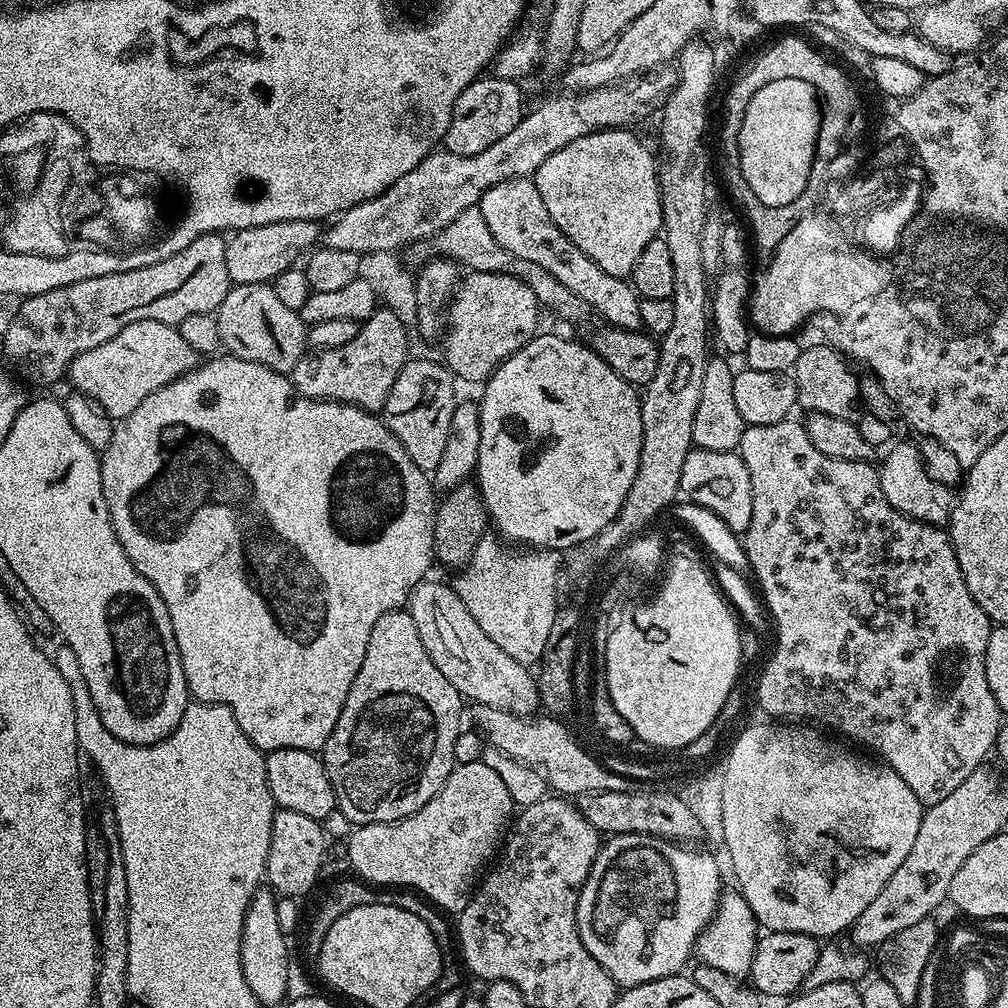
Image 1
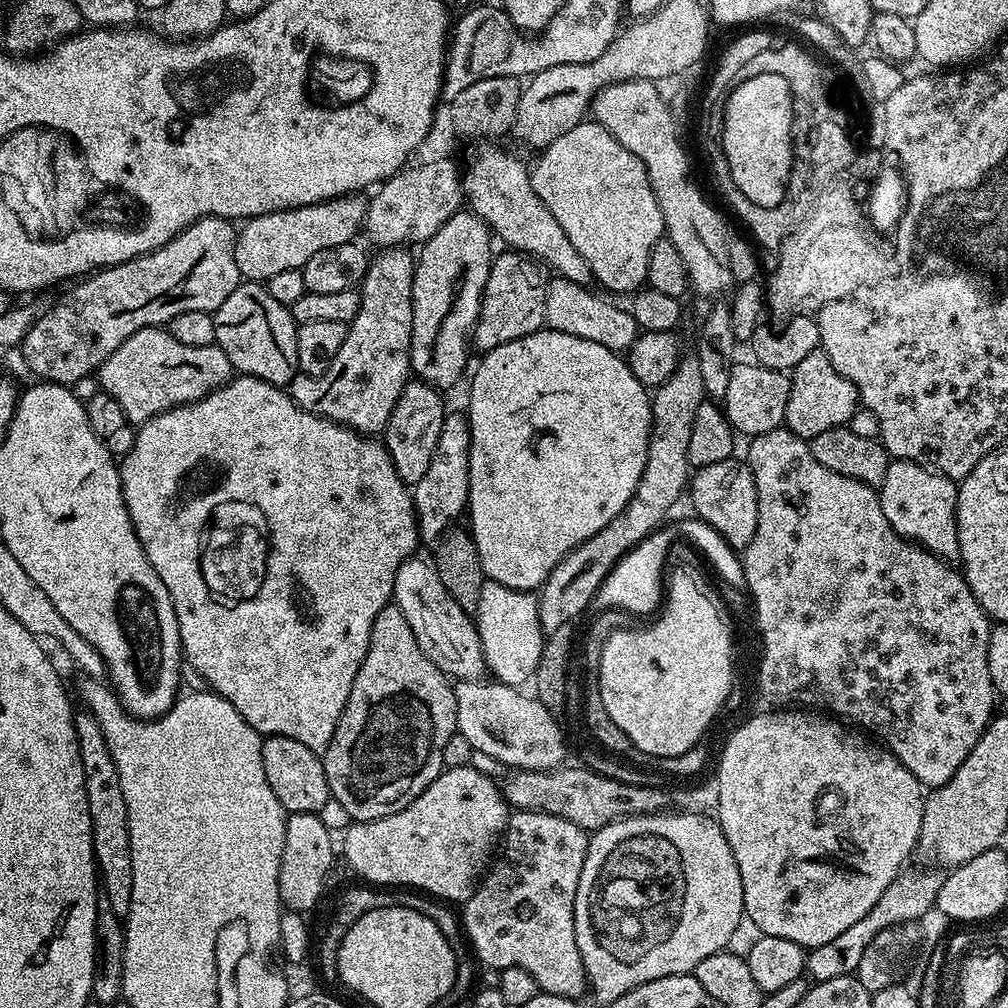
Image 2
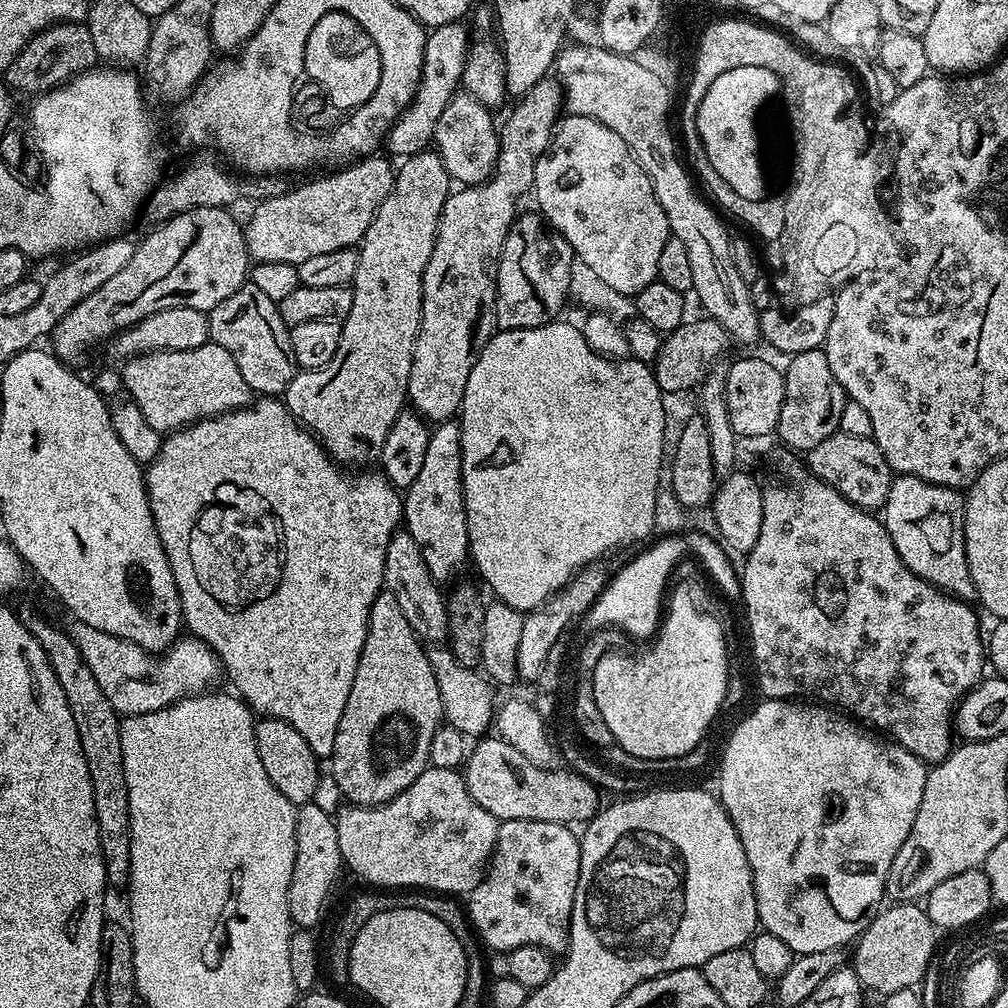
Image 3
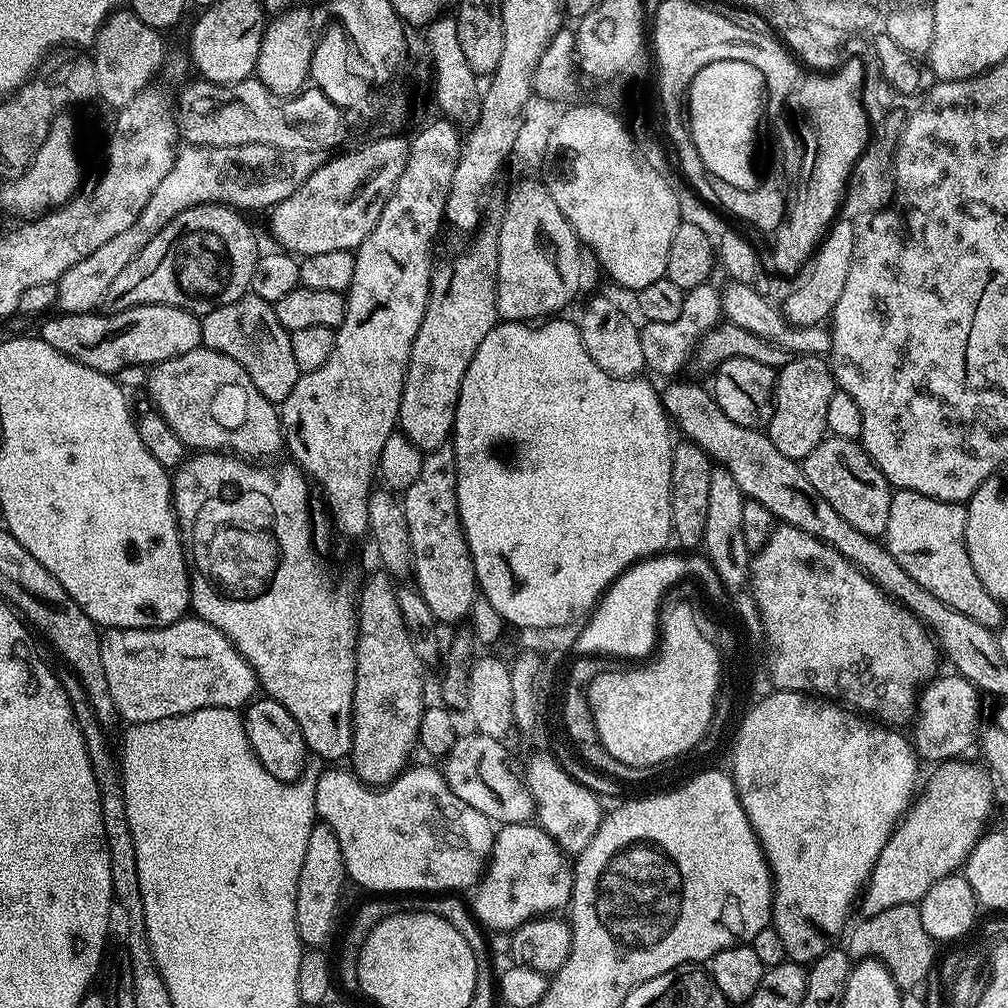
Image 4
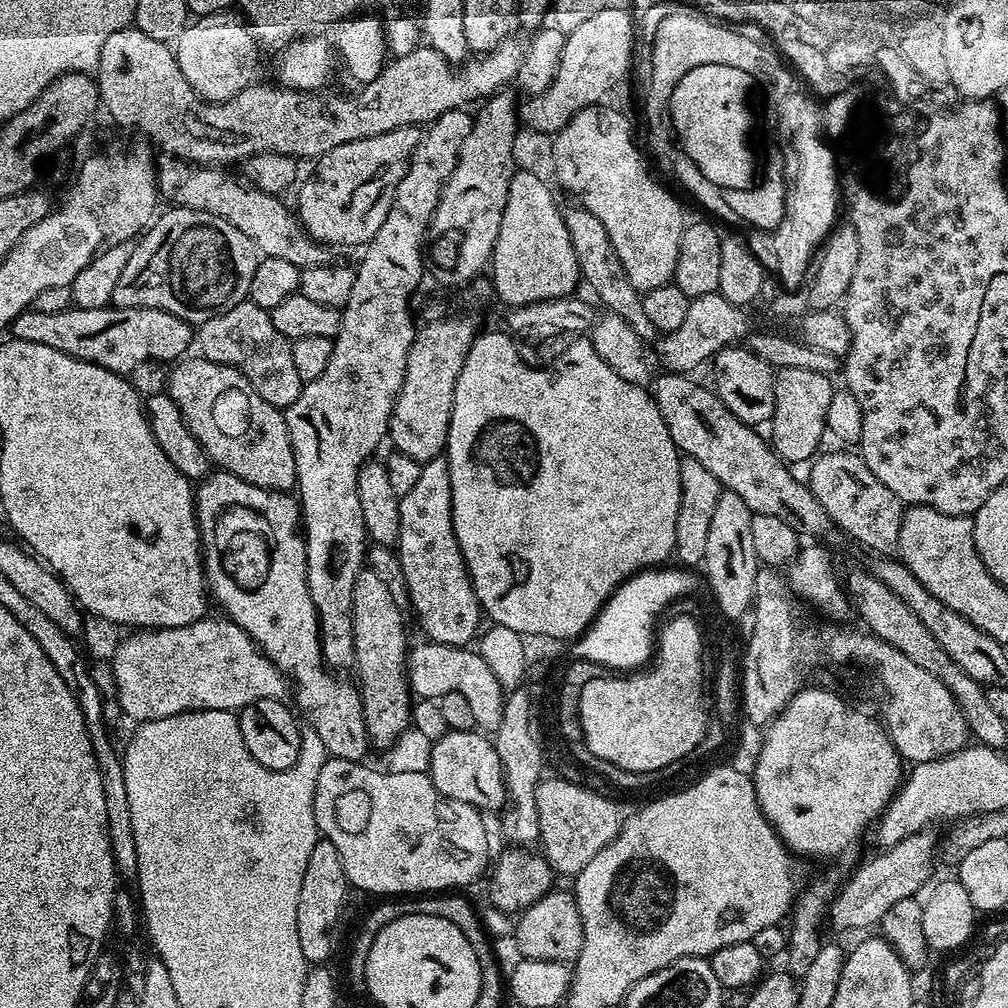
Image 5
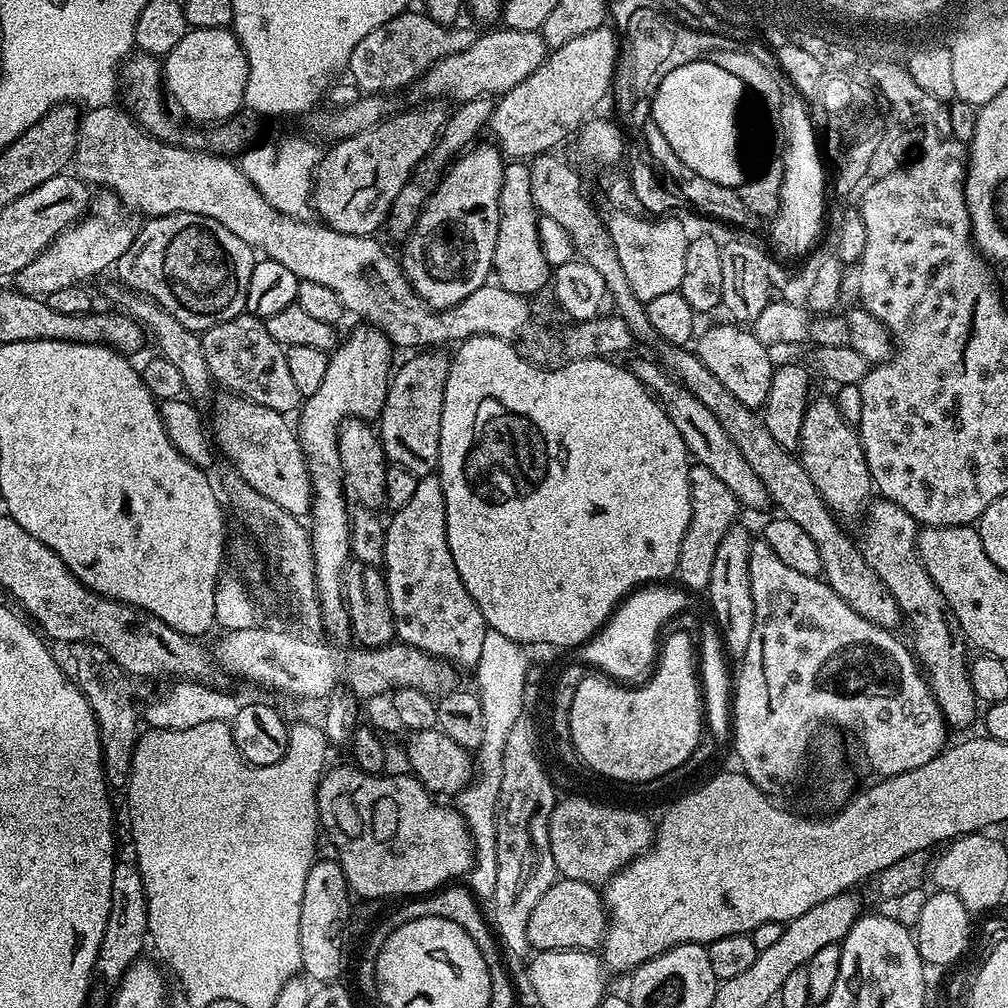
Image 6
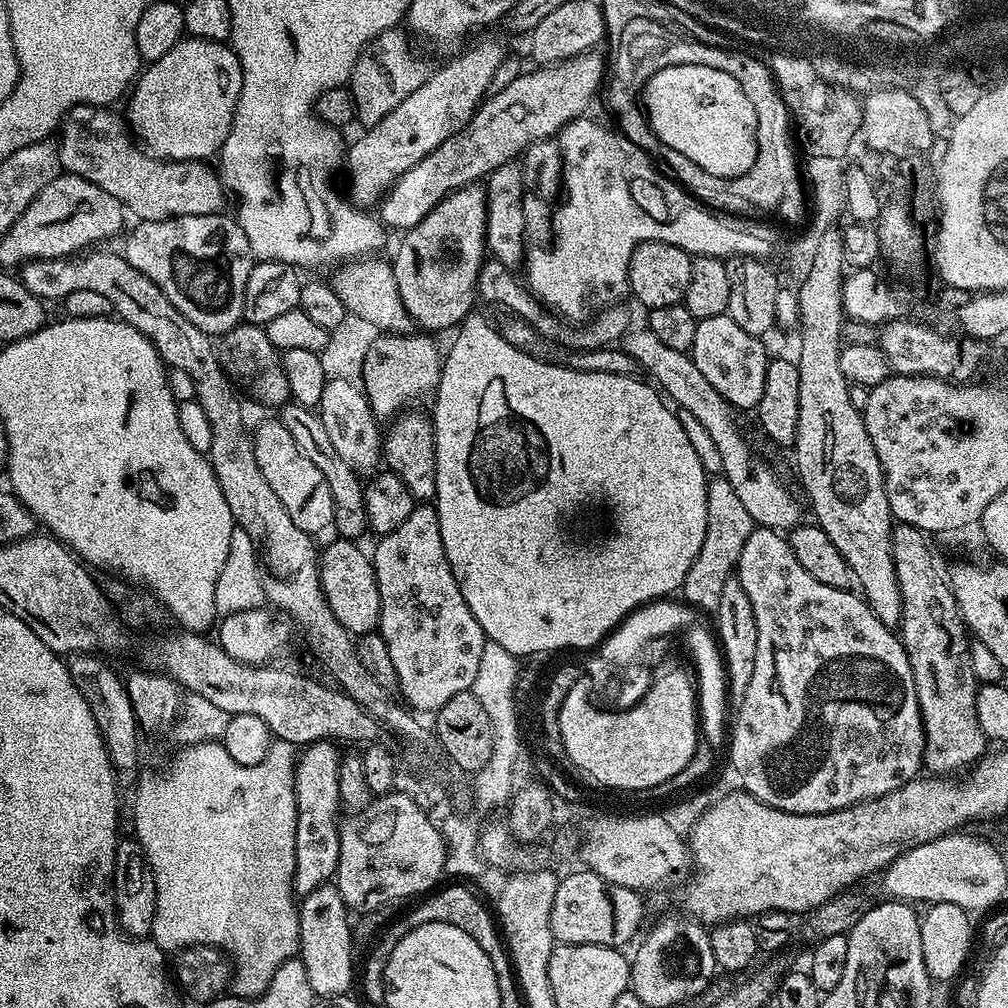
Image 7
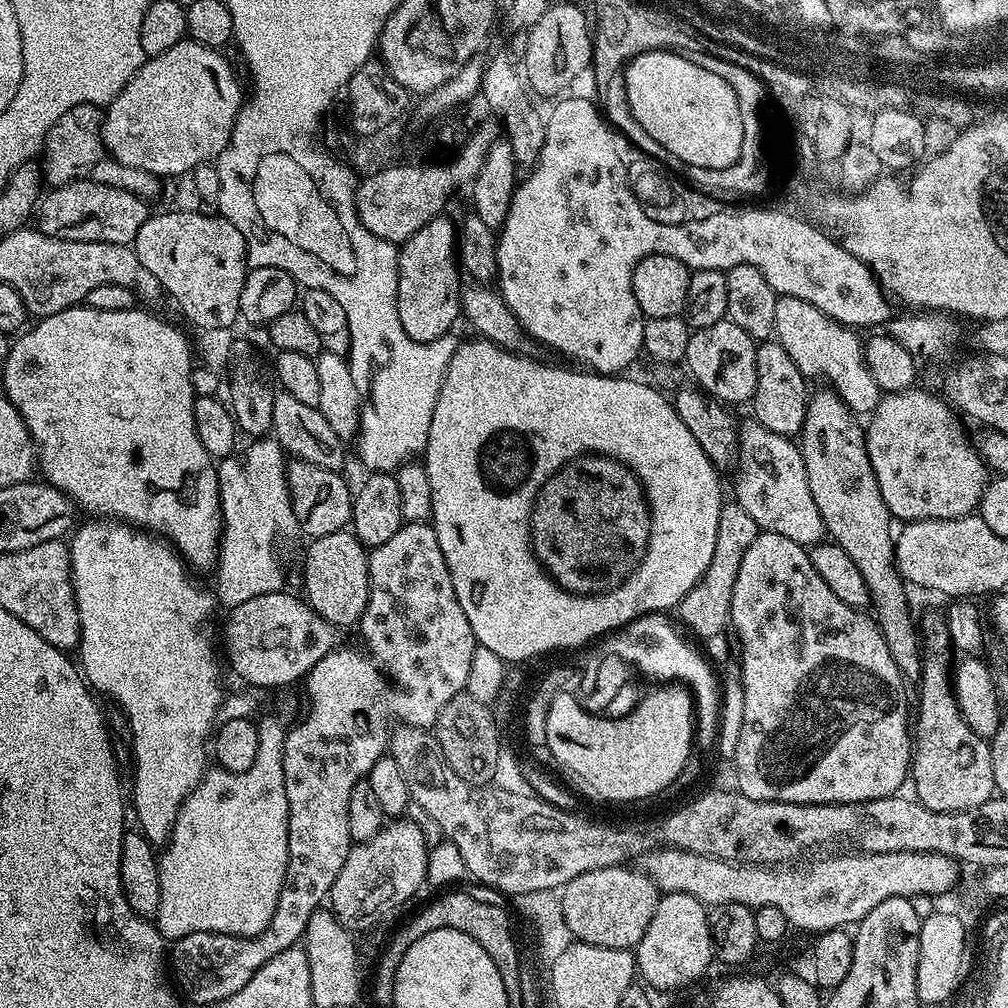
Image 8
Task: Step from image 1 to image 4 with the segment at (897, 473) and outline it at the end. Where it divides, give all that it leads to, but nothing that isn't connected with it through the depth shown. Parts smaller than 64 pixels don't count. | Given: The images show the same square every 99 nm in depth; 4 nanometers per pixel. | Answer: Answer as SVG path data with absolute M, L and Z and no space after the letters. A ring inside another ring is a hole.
M902 488L893 491L890 518L886 522L883 539L888 553L896 559L898 566L902 566L902 570L906 570L910 578L914 578L914 582L918 582L918 586L922 586L922 590L930 590L938 602L946 602L946 606L958 610L958 614L966 614L966 618L974 618L974 622L996 630L1005 623L1005 609L986 591L982 582L978 582L978 574L974 574L974 566L970 566L970 554L964 541L967 517L968 510L964 504L942 502L909 488Z

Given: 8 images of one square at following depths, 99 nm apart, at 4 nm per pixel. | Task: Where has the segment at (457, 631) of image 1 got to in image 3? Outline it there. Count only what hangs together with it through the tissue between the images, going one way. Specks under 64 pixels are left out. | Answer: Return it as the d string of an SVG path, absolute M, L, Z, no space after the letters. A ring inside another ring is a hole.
M397 530L386 546L384 588L390 594L394 594L394 602L402 606L402 614L406 614L406 622L410 622L410 626L421 641L440 642L447 637L448 606L445 593L443 591L440 593L441 585L430 574L422 558L422 550L418 550L418 542L410 538L407 530Z

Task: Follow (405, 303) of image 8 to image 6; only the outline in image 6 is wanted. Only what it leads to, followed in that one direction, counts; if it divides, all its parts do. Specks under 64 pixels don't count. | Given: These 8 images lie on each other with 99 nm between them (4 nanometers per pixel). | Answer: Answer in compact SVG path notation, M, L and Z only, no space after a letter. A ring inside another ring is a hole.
M488 142L488 144L479 144L480 143L477 143L475 146L469 147L467 151L465 151L463 155L461 155L459 159L445 171L444 175L440 177L440 183L437 184L432 195L429 196L426 203L424 203L424 208L420 212L420 217L414 226L414 230L403 241L404 260L402 256L402 267L404 269L404 277L412 283L412 289L414 289L415 292L431 306L431 308L449 308L458 302L462 302L462 298L474 294L474 290L478 290L478 286L489 283L490 277L494 272L492 263L494 262L494 246L498 242L498 226L500 225L500 191L502 190L502 182L504 181L504 166L506 160L500 149L496 147L495 143Z

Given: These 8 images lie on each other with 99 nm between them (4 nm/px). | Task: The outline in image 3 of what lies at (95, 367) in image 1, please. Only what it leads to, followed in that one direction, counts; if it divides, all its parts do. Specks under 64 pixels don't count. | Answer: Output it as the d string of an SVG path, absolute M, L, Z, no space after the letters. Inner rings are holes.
M211 342L194 350L162 350L132 356L123 361L122 375L123 391L138 402L146 422L162 434L171 434L197 420L233 412L235 408L247 408L254 399L252 388L242 378L242 370L238 370L238 362L222 346Z

